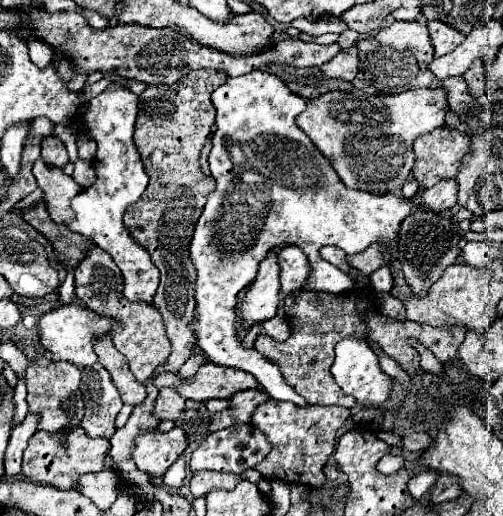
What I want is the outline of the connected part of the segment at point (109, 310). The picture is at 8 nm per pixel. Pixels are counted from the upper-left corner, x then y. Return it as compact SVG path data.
M93 246L87 252L85 260L81 260L81 264L75 268L75 296L87 308L93 308L103 316L111 316L121 322L117 332L111 336L113 344L127 358L129 368L137 378L137 382L145 382L157 370L157 366L169 358L171 344L165 334L165 326L159 310L147 302L129 302L123 298L121 292L123 292L121 270L103 248Z

